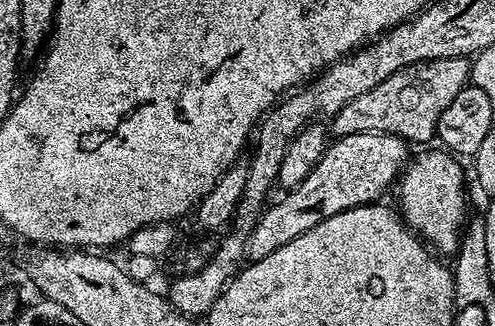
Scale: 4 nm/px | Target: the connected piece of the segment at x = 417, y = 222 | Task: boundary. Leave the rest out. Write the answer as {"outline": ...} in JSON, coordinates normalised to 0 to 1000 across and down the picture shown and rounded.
{"outline":[[[887,451],[871,454],[879,457],[824,491],[802,555],[802,641],[822,699],[844,718],[881,779],[917,782],[927,773],[927,742],[945,663],[943,592],[935,583],[935,518],[909,466]]]}

